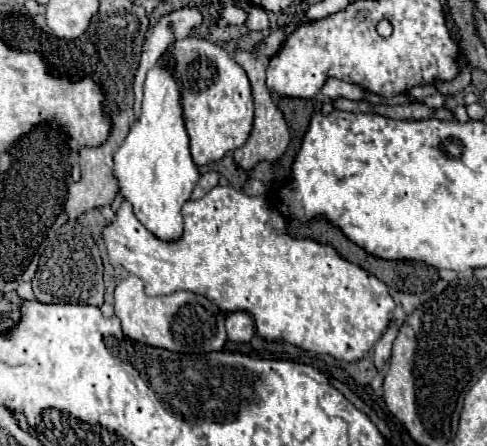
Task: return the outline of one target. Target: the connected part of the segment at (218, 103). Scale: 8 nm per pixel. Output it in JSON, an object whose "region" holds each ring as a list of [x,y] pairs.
{"region":[[[205,38],[177,40],[169,52],[173,78],[179,84],[191,156],[197,166],[207,166],[241,148],[253,128],[253,98],[245,70],[217,44]]]}

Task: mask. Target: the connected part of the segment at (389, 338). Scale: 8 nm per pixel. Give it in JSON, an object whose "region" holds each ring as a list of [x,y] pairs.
{"region":[[[391,320],[391,322],[389,322],[389,328],[387,328],[385,334],[383,334],[383,338],[381,338],[379,344],[375,346],[375,350],[373,350],[373,360],[375,360],[375,366],[377,366],[377,368],[383,366],[383,360],[385,360],[385,358],[389,358],[393,340],[395,340],[395,336],[397,336],[397,330],[399,330],[397,320]]]}

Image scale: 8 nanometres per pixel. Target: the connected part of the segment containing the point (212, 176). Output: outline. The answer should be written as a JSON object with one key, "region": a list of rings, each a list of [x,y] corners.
{"region":[[[207,172],[207,174],[203,174],[201,180],[197,182],[193,194],[191,194],[191,200],[199,200],[199,198],[203,198],[211,188],[217,186],[217,182],[219,182],[219,174],[217,174],[217,172]]]}

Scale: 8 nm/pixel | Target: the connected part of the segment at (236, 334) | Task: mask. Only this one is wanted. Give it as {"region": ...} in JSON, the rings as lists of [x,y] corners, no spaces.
{"region":[[[231,312],[225,318],[225,326],[227,326],[227,336],[233,342],[249,342],[255,334],[255,326],[253,320],[247,312]]]}

